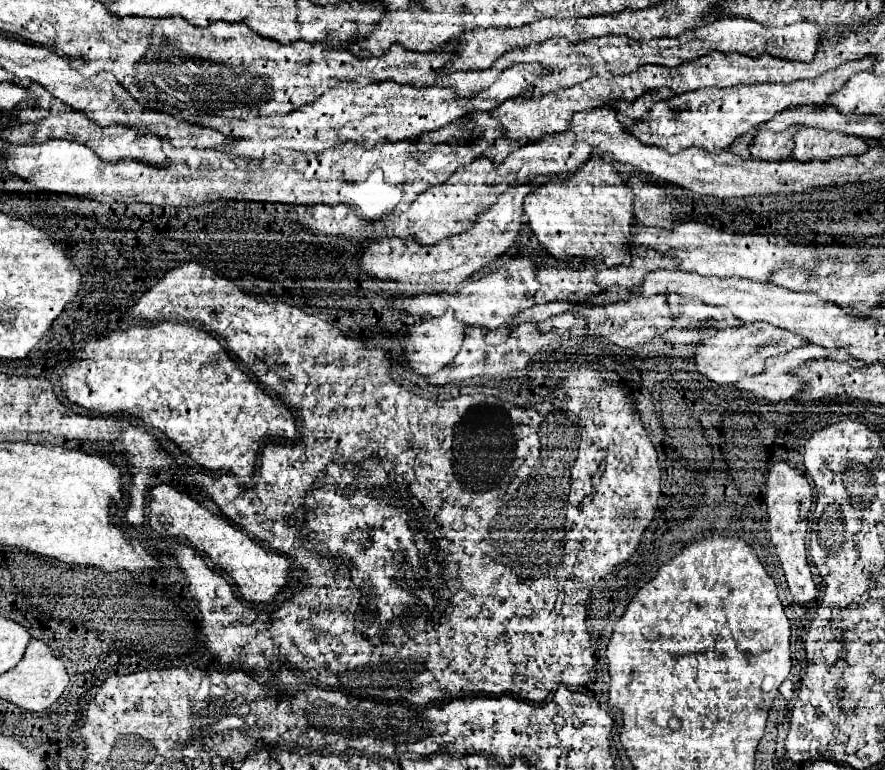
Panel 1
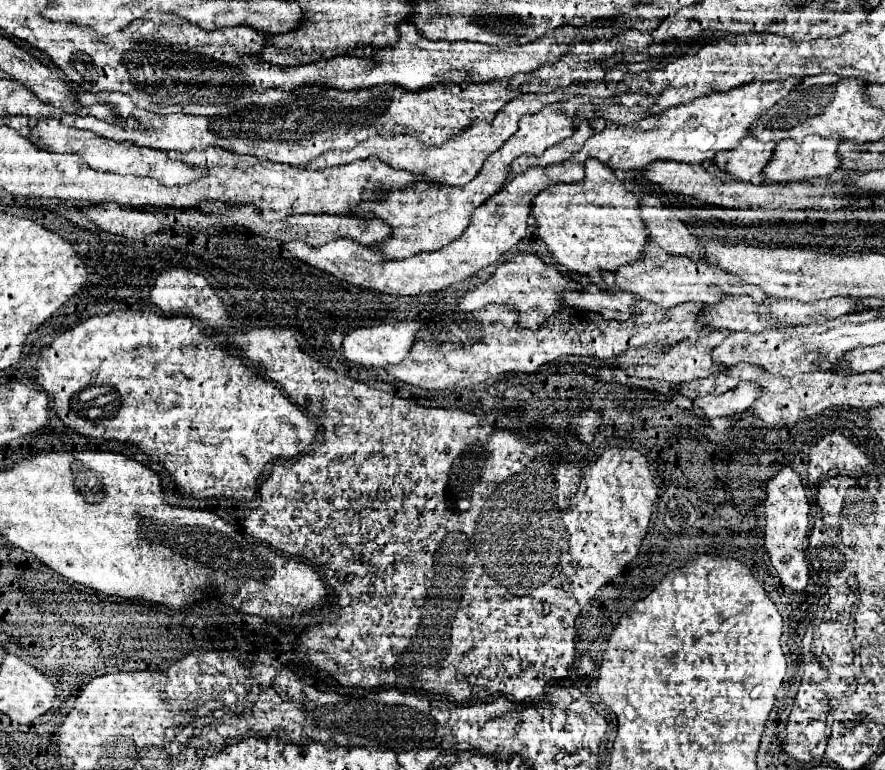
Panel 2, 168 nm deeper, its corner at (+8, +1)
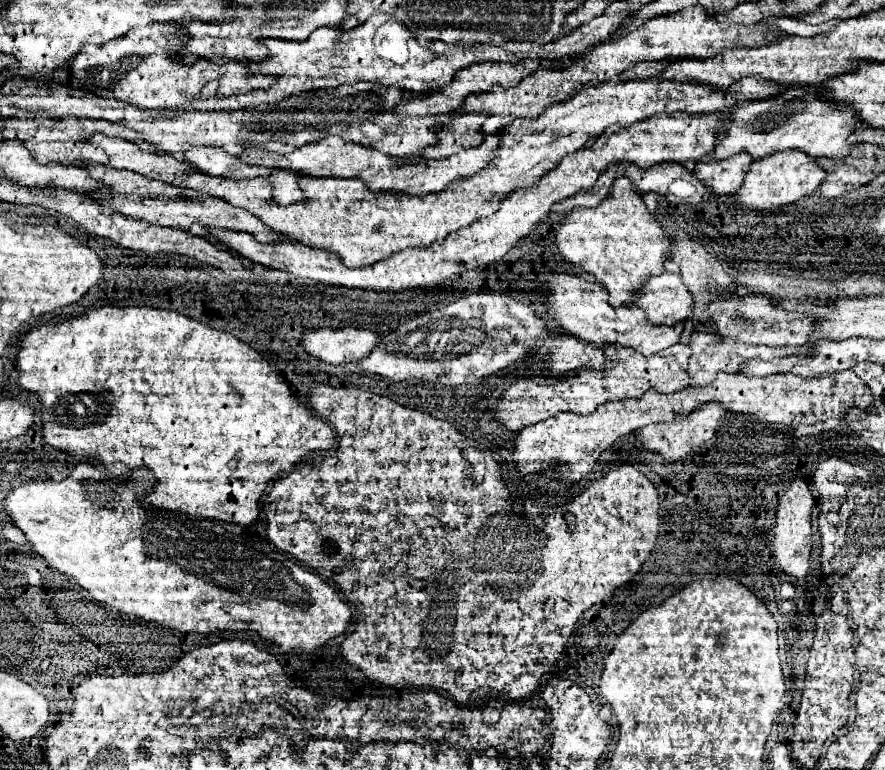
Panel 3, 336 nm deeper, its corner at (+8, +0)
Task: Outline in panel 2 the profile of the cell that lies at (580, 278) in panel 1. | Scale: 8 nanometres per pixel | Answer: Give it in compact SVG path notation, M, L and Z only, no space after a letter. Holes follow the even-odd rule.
M589 283L581 295L565 295L569 303L573 303L575 309L581 311L595 311L601 313L603 317L609 319L627 319L631 315L633 305L637 299L629 293L613 293L613 291L603 291L599 285Z

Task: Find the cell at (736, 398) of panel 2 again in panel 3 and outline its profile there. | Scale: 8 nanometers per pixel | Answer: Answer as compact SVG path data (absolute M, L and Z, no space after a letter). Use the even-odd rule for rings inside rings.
M709 402L709 404L701 404L701 408L695 408L693 412L689 412L689 416L677 416L677 420L673 420L669 424L649 424L649 426L641 428L637 432L637 436L643 440L647 450L661 452L667 462L677 462L677 460L683 460L687 454L693 454L697 448L705 446L715 436L717 424L725 414L727 414L727 408L723 404Z

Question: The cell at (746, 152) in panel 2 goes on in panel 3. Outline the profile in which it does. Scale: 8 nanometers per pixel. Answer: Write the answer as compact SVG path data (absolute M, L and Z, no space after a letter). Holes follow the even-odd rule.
M739 152L731 156L729 160L707 160L707 162L695 162L689 164L689 168L695 172L695 176L713 188L717 194L733 196L737 188L741 188L741 180L745 178L745 172L749 170L749 164L753 158L749 152Z

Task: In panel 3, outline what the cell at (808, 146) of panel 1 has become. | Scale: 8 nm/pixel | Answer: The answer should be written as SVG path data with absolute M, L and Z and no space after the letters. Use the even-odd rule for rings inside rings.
M785 150L785 152L775 152L773 156L767 156L765 160L755 160L745 176L743 186L737 190L735 200L741 204L743 210L735 212L737 220L741 224L759 224L761 216L769 216L775 210L797 202L805 198L807 194L813 194L821 182L825 180L825 170L819 168L817 158L805 156L805 152L797 150ZM757 210L769 210L769 212L757 212Z

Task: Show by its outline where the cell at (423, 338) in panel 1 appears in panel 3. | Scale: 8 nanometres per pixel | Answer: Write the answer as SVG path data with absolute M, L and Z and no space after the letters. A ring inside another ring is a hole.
M319 328L311 330L303 336L305 350L329 364L347 364L347 362L359 362L377 344L381 342L381 336L371 330L361 330L361 328L341 328L341 330L331 330L331 328Z

